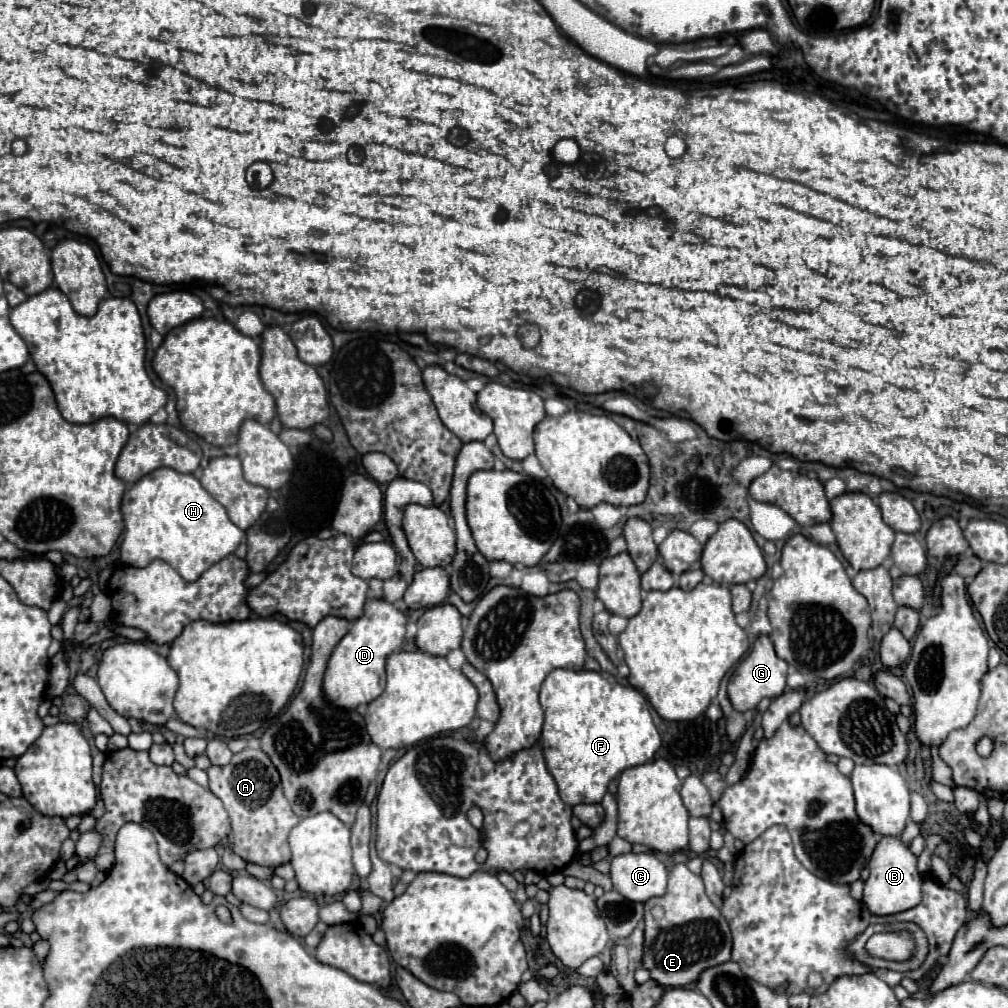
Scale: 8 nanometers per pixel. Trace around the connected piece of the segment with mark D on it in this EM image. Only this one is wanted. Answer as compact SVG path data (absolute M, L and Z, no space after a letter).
M367 600L363 616L357 618L351 630L335 646L325 676L323 676L323 696L325 700L343 710L355 710L361 704L373 702L383 692L385 680L385 660L389 654L399 652L405 642L405 612L397 610L385 600Z

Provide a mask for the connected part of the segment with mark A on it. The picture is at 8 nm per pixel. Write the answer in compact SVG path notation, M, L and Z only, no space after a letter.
M245 748L233 754L227 766L209 766L209 790L225 804L231 818L233 852L245 862L261 866L281 866L291 860L287 836L299 822L299 816L291 810L289 800L283 796L277 768L261 748Z

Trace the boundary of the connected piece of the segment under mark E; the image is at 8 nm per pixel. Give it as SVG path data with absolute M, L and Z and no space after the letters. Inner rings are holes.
M677 864L669 874L669 888L661 898L645 902L645 944L643 944L643 968L649 970L651 980L659 986L687 986L699 980L699 974L707 968L723 964L731 958L731 932L721 910L711 904L705 894L703 880L695 876L685 864ZM661 906L663 918L653 918L651 908Z

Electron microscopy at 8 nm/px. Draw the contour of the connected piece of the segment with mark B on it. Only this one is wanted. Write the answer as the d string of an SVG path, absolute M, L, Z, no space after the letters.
M883 836L869 860L869 878L865 882L863 902L871 914L897 914L913 908L921 900L921 874L917 870L917 856L911 852L909 844L895 836Z

